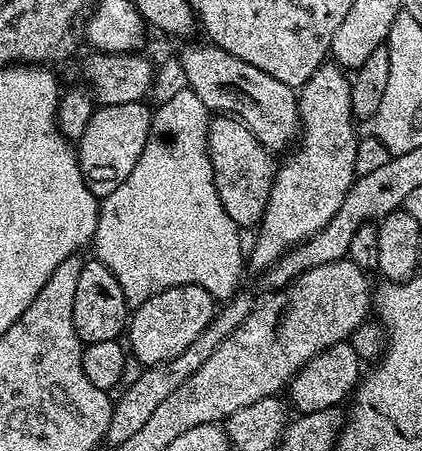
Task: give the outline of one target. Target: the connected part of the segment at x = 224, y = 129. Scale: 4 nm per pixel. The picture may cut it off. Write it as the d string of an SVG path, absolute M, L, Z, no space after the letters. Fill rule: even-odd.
M216 114L207 124L207 152L213 165L215 188L219 194L221 205L225 205L225 213L229 213L229 217L239 228L254 228L263 220L263 214L269 205L269 193L273 189L277 163L276 160L271 160L274 159L272 152L265 149L265 145L238 117L220 114Z

